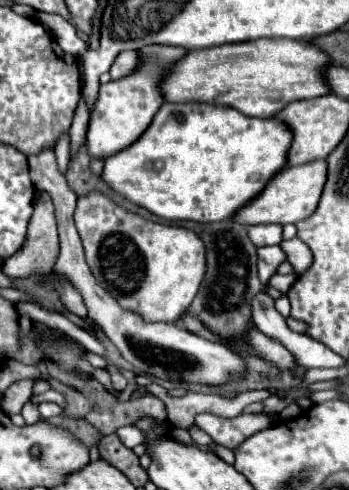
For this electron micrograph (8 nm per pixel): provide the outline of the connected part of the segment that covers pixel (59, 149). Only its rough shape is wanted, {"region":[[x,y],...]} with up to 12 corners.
{"region":[[70,133],[56,143],[58,167],[64,173],[70,159]]}

